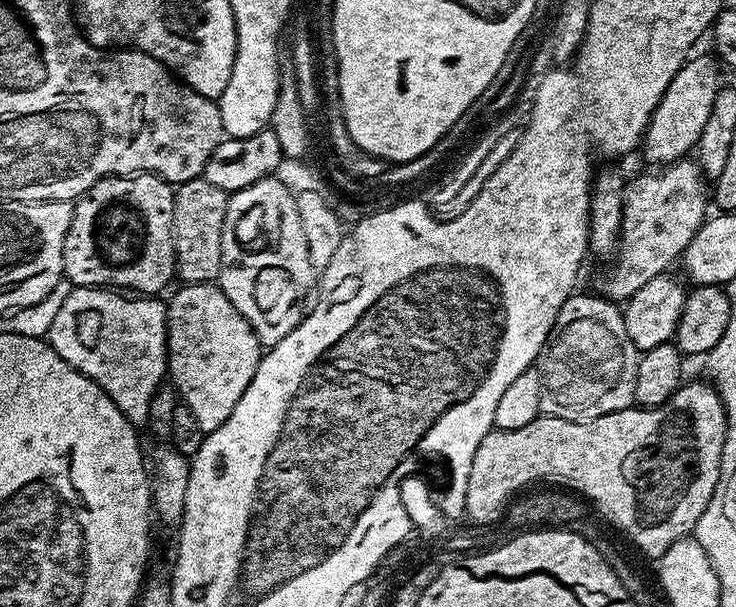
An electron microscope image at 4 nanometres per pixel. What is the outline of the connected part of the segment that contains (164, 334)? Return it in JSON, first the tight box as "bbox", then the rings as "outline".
{"bbox":[46,286,168,426],"outline":[[[108,286],[94,288],[73,287],[72,292],[66,298],[66,302],[62,302],[62,306],[58,309],[58,314],[54,318],[54,326],[50,326],[46,339],[52,345],[52,349],[66,363],[74,366],[74,370],[78,370],[83,376],[94,381],[114,401],[118,406],[118,410],[122,410],[122,414],[129,422],[134,426],[140,426],[147,421],[150,402],[154,398],[154,390],[158,390],[160,385],[165,383],[168,376],[168,309],[163,299],[160,301],[160,298],[153,298],[143,294],[125,294],[123,291],[113,290]]]}

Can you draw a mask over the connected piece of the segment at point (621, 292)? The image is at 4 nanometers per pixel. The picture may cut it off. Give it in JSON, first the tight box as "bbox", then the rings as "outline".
{"bbox":[599,158,710,302],"outline":[[[685,158],[677,160],[676,163],[661,167],[659,170],[648,170],[645,176],[636,176],[627,181],[624,189],[624,217],[620,227],[620,242],[616,249],[612,269],[604,276],[599,291],[607,299],[613,302],[626,302],[650,278],[658,278],[669,271],[672,263],[683,255],[688,243],[694,238],[694,234],[704,225],[706,213],[710,208],[710,192],[704,189],[706,177],[700,170],[695,159]]]}

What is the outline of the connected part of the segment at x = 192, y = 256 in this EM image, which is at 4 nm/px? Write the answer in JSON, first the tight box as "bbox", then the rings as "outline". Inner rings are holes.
{"bbox":[174,178,229,284],"outline":[[[203,178],[179,185],[174,195],[174,254],[176,276],[184,284],[206,284],[215,281],[222,262],[222,230],[226,222],[229,193],[210,186]]]}

